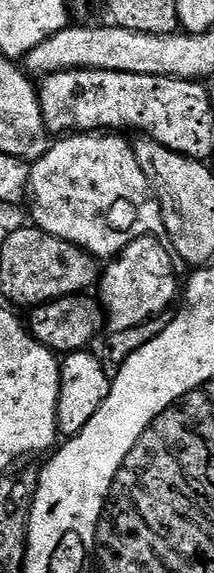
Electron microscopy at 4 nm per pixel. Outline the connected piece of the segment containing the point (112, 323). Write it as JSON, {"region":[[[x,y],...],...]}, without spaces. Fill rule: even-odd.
{"region":[[[149,234],[134,239],[121,254],[102,268],[97,298],[103,309],[106,326],[112,332],[133,329],[133,325],[141,325],[141,321],[149,321],[149,317],[168,310],[174,299],[176,302],[181,283],[175,280],[174,262],[176,260],[168,244],[162,238]]]}

